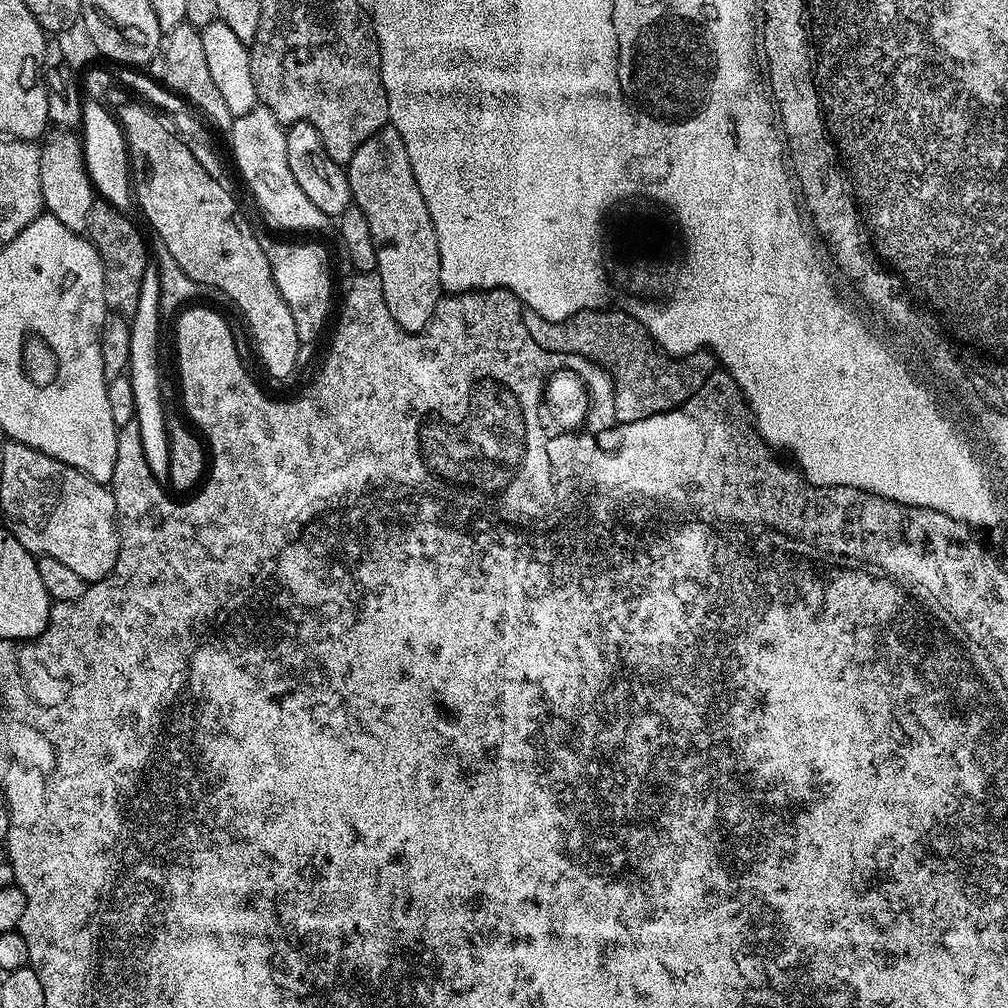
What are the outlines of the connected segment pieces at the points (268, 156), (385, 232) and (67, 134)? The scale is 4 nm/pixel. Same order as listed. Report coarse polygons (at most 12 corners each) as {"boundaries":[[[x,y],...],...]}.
{"boundaries":[[[257,106],[230,129],[236,168],[284,232],[330,224],[286,160],[286,128]],[[402,134],[346,166],[390,318],[421,332],[440,301],[438,238]],[[56,130],[40,149],[47,215],[83,233],[94,189],[81,139]]]}

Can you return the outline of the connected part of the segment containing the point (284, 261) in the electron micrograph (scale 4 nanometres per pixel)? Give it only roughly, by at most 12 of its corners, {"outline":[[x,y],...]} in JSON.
{"outline":[[257,231],[301,345],[332,308],[327,250]]}

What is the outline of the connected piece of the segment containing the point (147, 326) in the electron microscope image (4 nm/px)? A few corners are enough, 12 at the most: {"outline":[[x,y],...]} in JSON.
{"outline":[[159,266],[145,268],[130,318],[128,375],[143,453],[169,478],[158,338]]}

